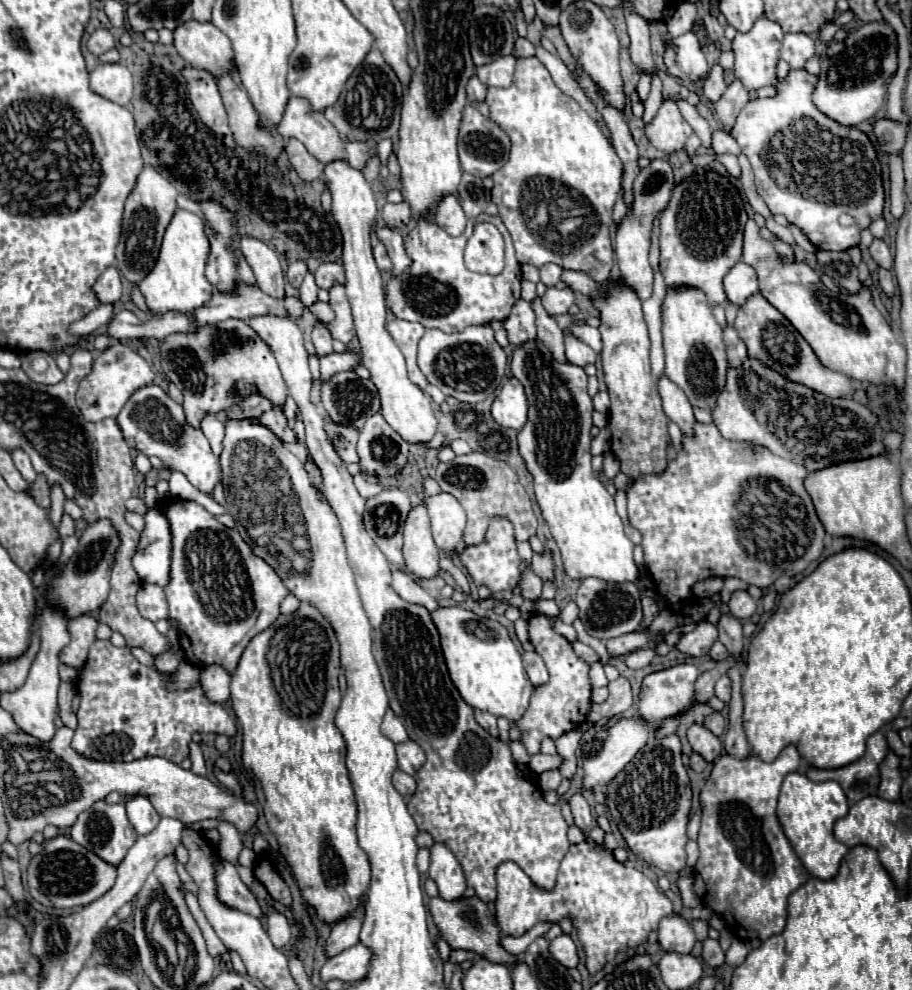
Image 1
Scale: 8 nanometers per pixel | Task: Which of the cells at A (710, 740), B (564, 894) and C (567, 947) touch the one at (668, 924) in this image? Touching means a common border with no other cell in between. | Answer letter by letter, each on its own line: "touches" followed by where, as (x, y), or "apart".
A: apart
B: touches (661, 919)
C: apart

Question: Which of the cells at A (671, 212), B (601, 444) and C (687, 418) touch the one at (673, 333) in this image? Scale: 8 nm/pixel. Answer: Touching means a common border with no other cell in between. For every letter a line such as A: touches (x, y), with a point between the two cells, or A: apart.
A: touches (695, 288)
B: apart
C: touches (679, 388)

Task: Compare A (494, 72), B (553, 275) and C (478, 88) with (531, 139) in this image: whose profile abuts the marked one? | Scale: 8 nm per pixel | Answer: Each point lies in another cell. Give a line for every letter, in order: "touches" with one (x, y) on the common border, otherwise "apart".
A: touches (511, 81)
B: touches (552, 262)
C: touches (485, 95)

